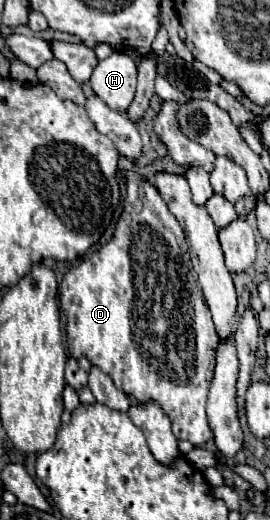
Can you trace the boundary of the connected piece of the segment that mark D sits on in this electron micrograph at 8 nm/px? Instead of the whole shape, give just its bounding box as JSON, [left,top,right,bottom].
[60,170,218,446]

